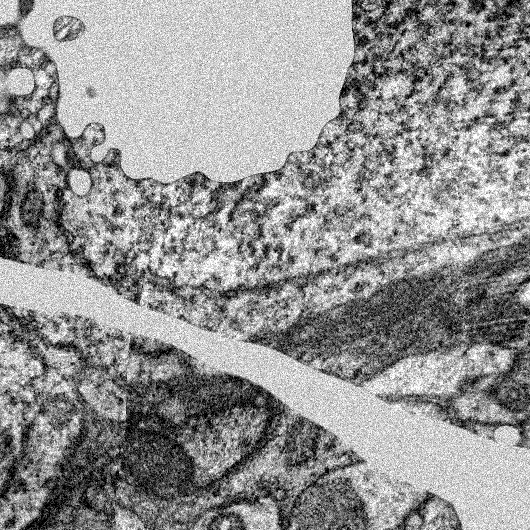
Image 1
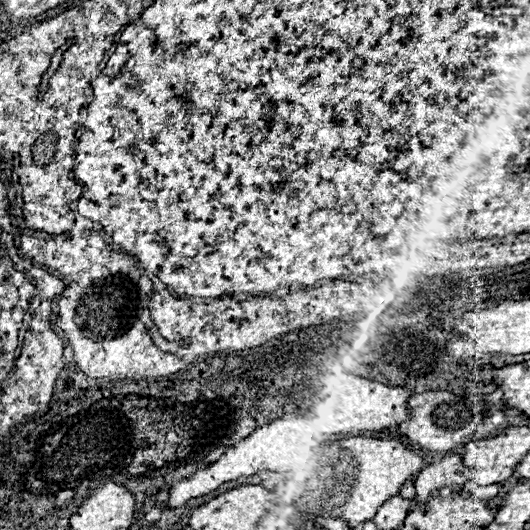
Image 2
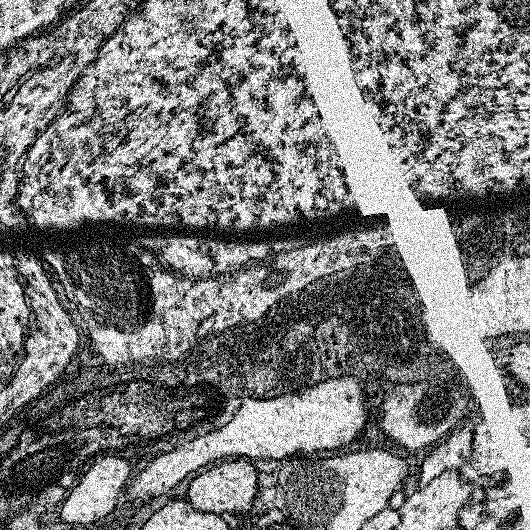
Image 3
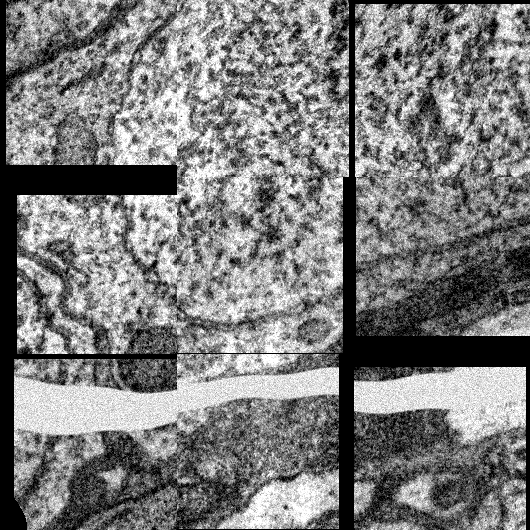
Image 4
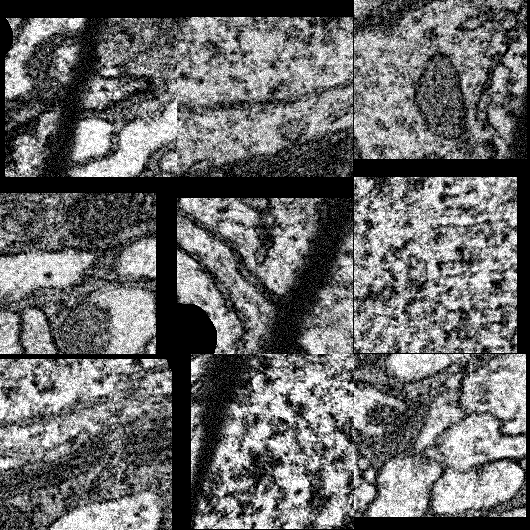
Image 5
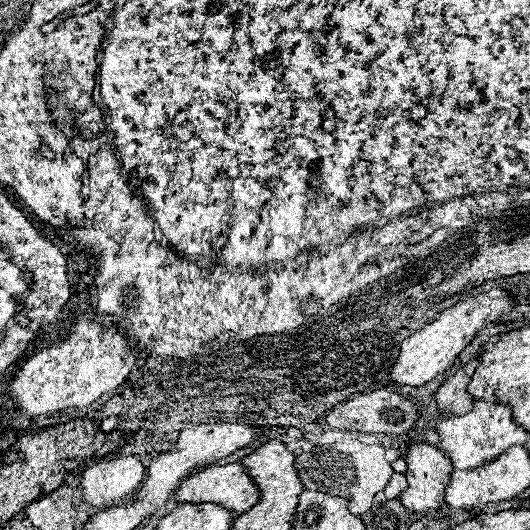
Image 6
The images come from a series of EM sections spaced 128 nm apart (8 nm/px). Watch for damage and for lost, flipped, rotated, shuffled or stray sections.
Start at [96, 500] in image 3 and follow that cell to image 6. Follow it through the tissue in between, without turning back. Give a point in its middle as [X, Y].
[108, 481]

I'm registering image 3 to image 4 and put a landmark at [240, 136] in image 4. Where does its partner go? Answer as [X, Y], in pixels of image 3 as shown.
[193, 130]

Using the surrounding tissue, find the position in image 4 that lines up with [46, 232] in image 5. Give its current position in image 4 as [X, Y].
[279, 462]

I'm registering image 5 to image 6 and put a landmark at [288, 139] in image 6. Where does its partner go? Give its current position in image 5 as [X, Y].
[298, 500]

